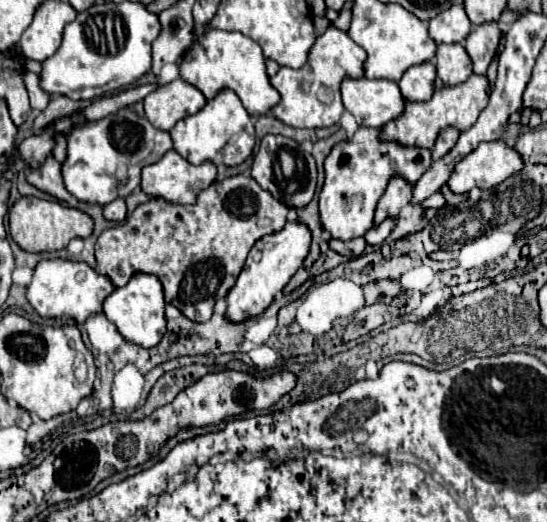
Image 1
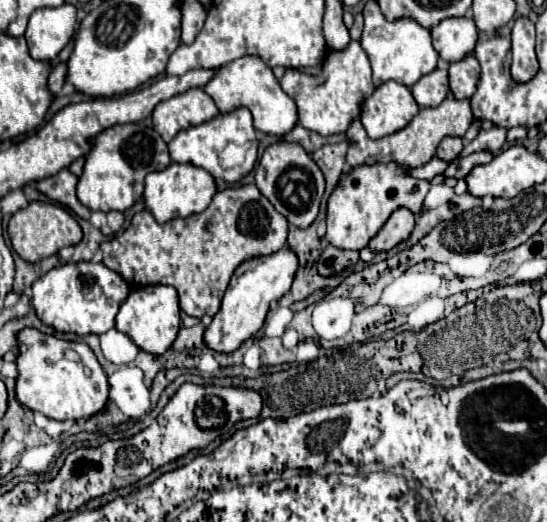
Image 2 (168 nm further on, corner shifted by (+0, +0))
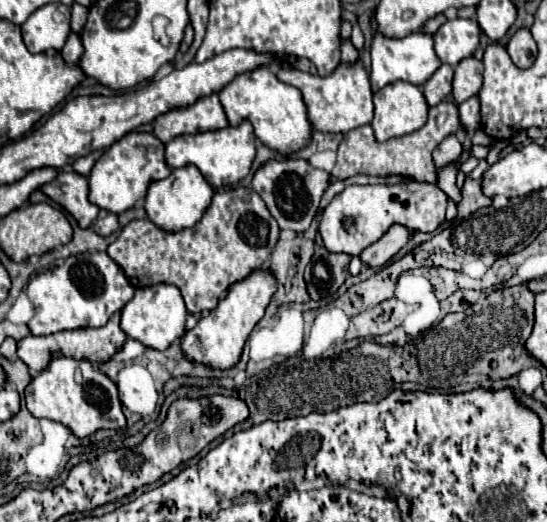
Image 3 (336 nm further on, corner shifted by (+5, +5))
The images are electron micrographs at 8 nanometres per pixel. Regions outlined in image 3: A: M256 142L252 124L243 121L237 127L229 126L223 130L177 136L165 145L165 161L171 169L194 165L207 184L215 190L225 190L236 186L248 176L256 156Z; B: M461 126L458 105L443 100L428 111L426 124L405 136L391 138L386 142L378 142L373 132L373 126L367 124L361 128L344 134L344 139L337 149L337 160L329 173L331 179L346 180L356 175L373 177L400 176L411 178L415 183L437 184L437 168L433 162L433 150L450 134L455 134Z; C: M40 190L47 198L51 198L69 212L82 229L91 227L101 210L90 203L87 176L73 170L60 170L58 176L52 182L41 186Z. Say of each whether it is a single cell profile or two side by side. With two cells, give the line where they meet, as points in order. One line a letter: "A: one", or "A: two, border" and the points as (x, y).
A: one
B: one
C: one

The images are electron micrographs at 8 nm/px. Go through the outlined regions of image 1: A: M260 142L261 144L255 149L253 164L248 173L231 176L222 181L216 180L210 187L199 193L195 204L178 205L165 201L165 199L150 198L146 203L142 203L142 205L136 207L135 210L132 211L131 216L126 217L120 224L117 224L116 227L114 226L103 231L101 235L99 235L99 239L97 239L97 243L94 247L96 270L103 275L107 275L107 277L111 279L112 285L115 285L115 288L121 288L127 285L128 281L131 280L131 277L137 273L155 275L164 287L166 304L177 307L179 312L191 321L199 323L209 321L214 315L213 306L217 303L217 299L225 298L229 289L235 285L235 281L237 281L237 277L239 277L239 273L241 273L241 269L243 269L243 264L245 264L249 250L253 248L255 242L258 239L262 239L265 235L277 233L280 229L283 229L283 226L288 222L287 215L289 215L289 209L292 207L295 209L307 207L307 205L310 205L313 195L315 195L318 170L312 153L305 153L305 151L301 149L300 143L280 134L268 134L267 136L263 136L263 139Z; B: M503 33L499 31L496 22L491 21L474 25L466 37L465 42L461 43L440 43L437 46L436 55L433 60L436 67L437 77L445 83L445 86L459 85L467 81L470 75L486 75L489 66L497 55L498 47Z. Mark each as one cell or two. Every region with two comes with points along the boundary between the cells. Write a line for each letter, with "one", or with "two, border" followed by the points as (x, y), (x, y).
A: two, border (248, 172), (263, 188), (289, 208)
B: two, border (462, 43), (471, 61), (473, 73)

